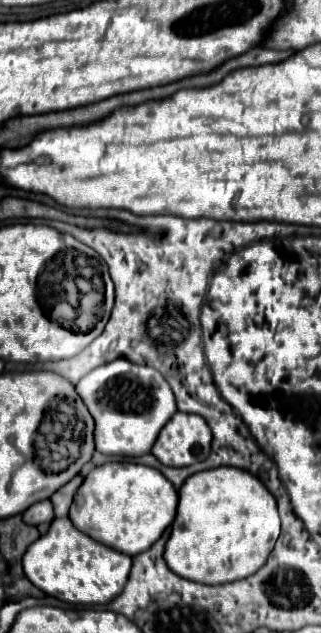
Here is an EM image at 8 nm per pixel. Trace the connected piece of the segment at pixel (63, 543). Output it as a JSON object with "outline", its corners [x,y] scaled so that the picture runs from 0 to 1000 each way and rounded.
{"outline":[[[209,815],[171,818],[153,831],[153,840],[115,850],[72,878],[78,910],[140,938],[215,954],[333,954],[383,935],[402,900],[408,878],[246,840]]]}

